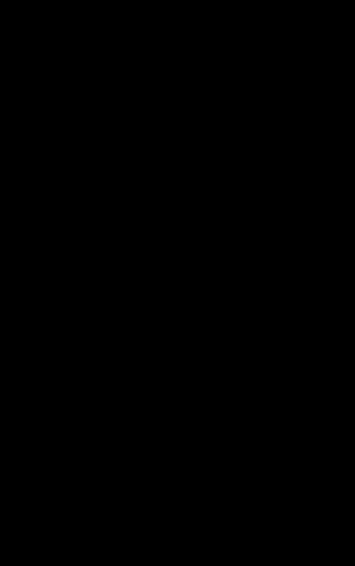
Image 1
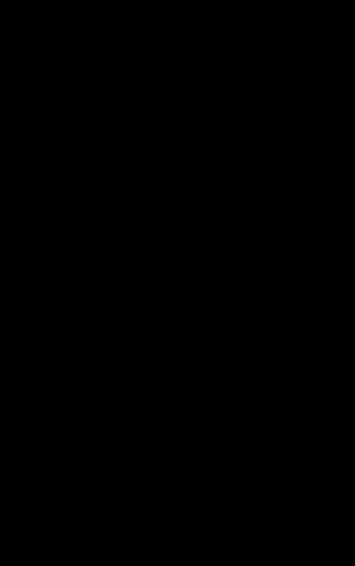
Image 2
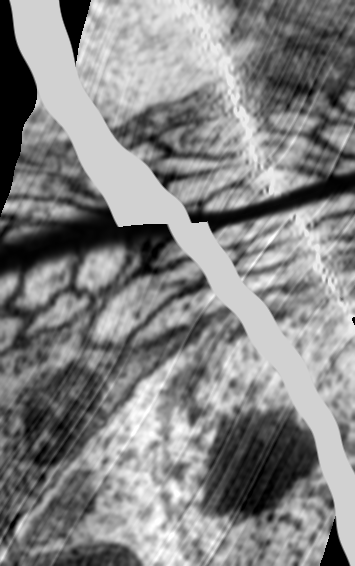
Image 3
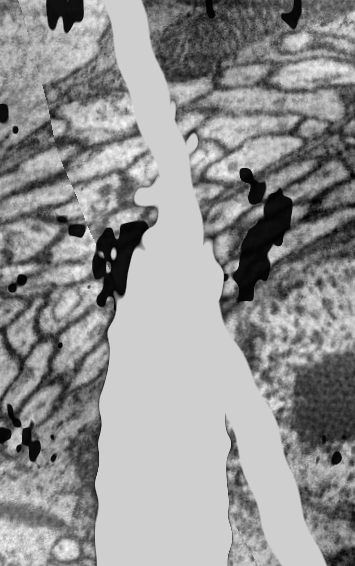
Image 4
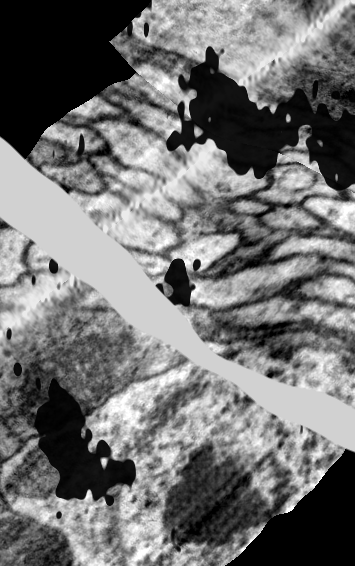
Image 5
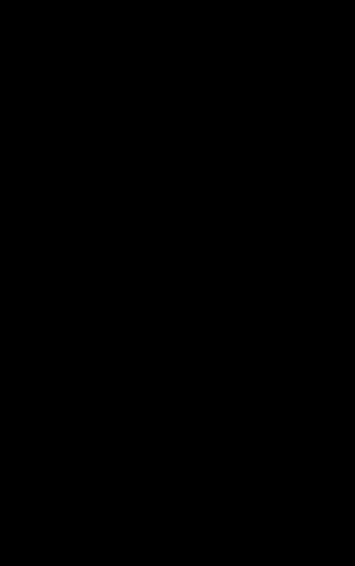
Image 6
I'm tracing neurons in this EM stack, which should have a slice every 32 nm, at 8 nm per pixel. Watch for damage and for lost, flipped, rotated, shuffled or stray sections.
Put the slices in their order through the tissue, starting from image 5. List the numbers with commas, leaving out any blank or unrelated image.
5, 4, 3

